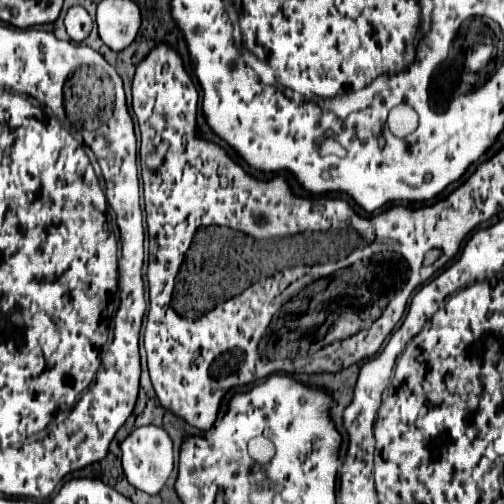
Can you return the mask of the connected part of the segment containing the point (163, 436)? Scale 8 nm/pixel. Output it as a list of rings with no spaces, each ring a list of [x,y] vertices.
[[[148,425],[134,429],[124,441],[122,441],[122,467],[126,479],[140,491],[148,495],[156,495],[162,491],[162,487],[168,483],[172,471],[174,471],[174,455],[172,455],[172,439],[168,433],[160,427]]]

